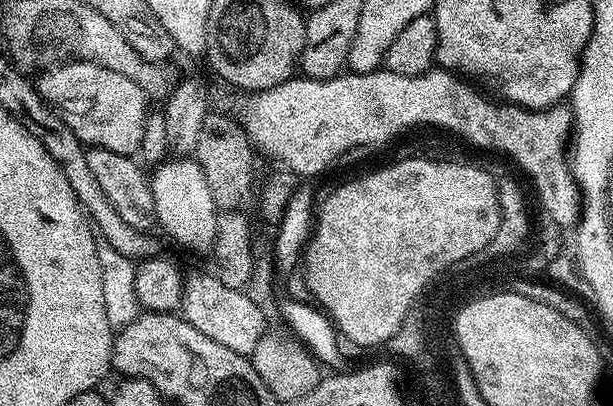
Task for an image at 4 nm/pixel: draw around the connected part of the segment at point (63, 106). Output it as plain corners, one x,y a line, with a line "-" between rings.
73,59
61,62
56,65
53,71
45,73
38,79
38,90
40,96
48,102
49,107
56,112
70,129
74,129
74,137
78,137
80,142
88,147
101,147
110,153
119,155
135,156
142,145
142,133
150,114
149,96
145,95
134,81
122,77
122,73
114,73
114,69
106,69
97,63
91,63
85,59

